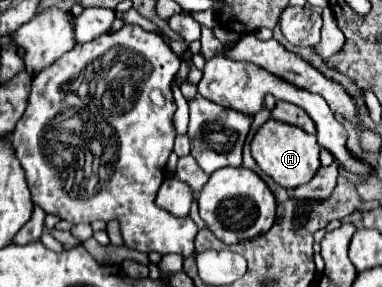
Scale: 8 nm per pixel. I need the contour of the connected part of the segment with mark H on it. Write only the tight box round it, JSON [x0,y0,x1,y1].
[250,118,320,190]

